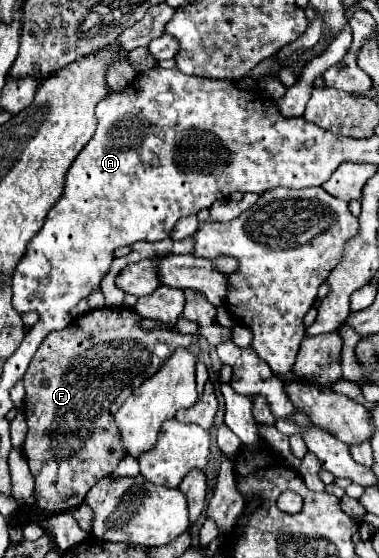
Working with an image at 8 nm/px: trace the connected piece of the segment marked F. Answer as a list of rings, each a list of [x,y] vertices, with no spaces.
[[[119,306],[99,308],[95,312],[91,310],[77,318],[73,324],[69,324],[65,330],[51,332],[49,336],[45,336],[43,344],[37,348],[23,376],[23,412],[27,416],[27,438],[23,444],[23,454],[35,478],[33,510],[39,510],[37,514],[59,514],[77,508],[83,502],[87,490],[95,484],[95,480],[111,474],[117,468],[125,452],[123,442],[119,440],[119,430],[115,428],[115,412],[177,346],[189,346],[189,342],[193,342],[193,336],[189,334],[177,334],[167,330],[145,332],[137,326],[137,322],[139,316],[131,308]]]

